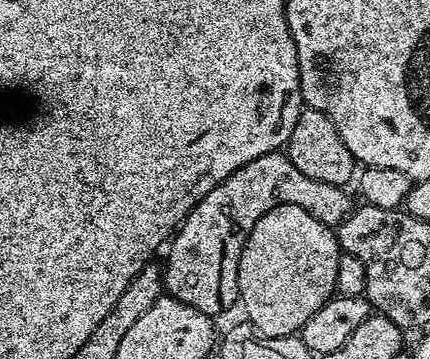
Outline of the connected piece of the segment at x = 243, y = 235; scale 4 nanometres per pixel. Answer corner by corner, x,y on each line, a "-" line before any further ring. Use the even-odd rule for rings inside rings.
285,152
260,155
252,163
244,163
224,183
212,187
196,207
183,219
169,242
166,265
162,269
165,292
188,307
196,307
212,319
217,313
230,309
239,300
238,268
240,255
252,227
268,211
281,205
300,207
320,219
320,223
337,227
352,211
347,190
332,183
319,183
301,173
286,157
-
170,249
170,250
169,250

